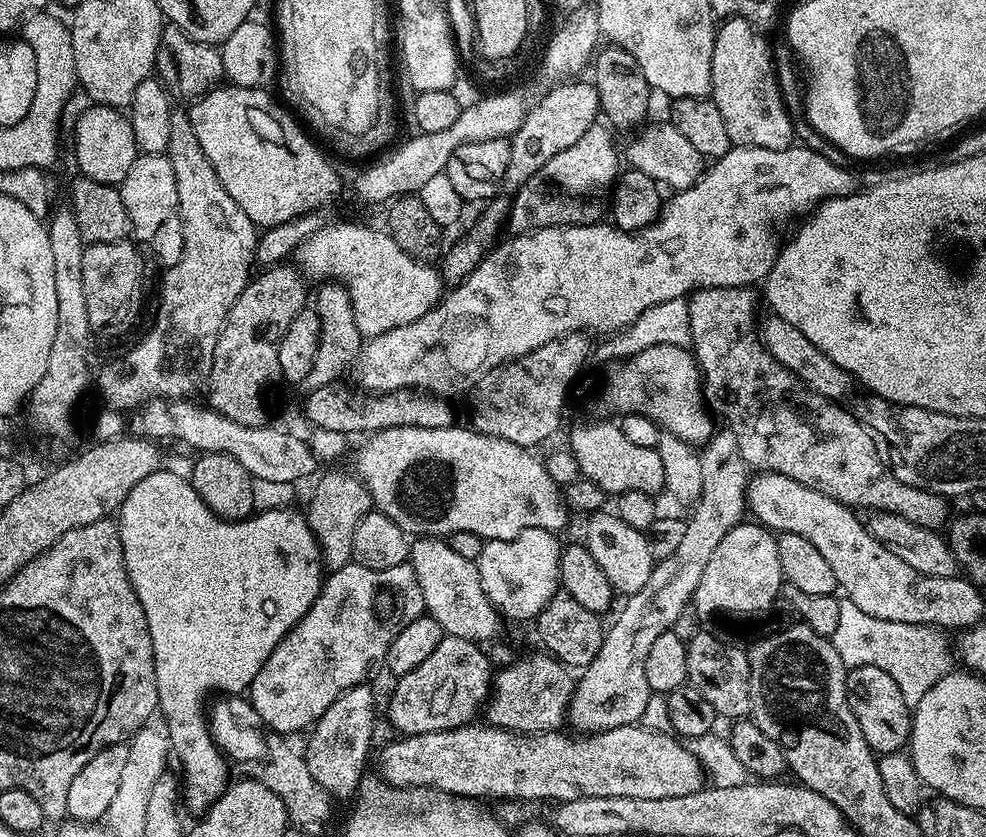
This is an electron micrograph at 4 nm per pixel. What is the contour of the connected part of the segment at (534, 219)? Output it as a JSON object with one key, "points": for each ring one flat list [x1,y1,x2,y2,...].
{"points":[[593,126,574,142,574,146,569,146,567,150,562,150,562,154,554,154,534,178,530,178,519,188,510,200,510,211,506,221,506,228,509,233,519,234,531,232,538,228,567,228,569,224,595,224,605,215,606,205,610,200,612,186,616,182,618,173,622,168,622,156,616,152,616,144,612,141,613,133,607,127]]}

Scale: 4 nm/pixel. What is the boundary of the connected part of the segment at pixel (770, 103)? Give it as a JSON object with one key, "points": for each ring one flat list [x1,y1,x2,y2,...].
{"points":[[737,16,717,27,710,98,722,110,722,122,726,122,726,134,730,134,733,145,782,150,793,147,794,120,780,92,776,64,764,36,763,31]]}

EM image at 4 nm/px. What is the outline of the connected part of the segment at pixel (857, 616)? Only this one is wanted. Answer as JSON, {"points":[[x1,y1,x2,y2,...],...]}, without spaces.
{"points":[[847,598,841,599,838,611,838,627,830,639,845,668,878,666,878,670,886,670,886,674,898,682,898,690,902,690,909,708,915,710,918,702,922,702,922,694,950,671,948,640,944,637,947,635,941,629,930,624,886,622,882,618,873,618,858,610,858,606]]}

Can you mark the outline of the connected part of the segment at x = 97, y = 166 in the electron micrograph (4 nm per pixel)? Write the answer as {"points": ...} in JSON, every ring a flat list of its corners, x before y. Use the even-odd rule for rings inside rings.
{"points":[[92,104,81,114,76,124,76,164,80,167,79,175,94,182,119,186,130,166,134,166,137,155,132,121,121,109]]}

